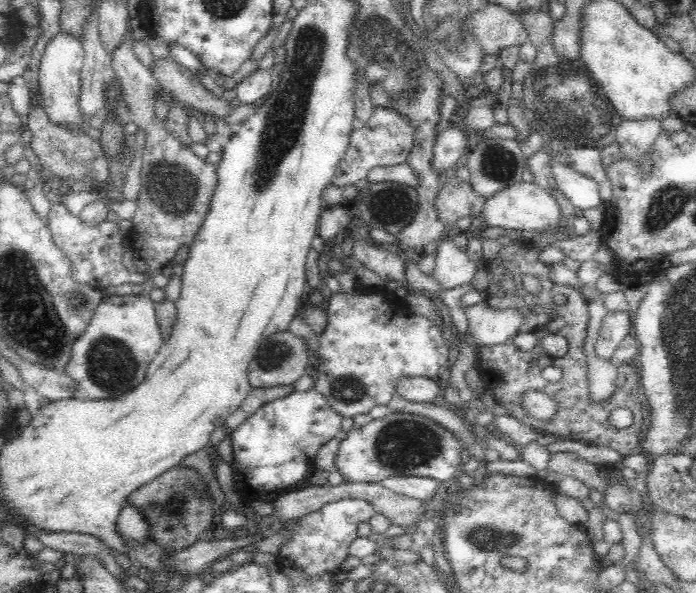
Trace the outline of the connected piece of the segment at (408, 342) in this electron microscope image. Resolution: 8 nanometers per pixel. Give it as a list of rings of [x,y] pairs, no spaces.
[[[371,286],[364,292],[348,294],[332,294],[327,308],[328,328],[319,338],[318,376],[312,387],[317,394],[322,394],[328,405],[344,418],[352,418],[360,414],[370,414],[372,408],[387,403],[396,396],[390,378],[396,376],[428,376],[436,377],[438,370],[448,364],[448,346],[445,337],[434,321],[409,310],[405,301],[398,301],[392,288],[381,289]]]

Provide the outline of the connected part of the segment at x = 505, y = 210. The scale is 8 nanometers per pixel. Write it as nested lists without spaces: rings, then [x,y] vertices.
[[[519,182],[504,190],[498,190],[493,196],[486,198],[482,211],[479,213],[483,220],[483,227],[498,226],[498,228],[512,228],[514,230],[545,230],[550,232],[560,228],[561,217],[558,202],[551,196],[551,192],[540,187],[535,182]]]

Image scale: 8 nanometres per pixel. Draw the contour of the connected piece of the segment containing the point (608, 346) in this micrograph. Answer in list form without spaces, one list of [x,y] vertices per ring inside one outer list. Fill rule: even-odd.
[[[608,310],[600,322],[596,336],[595,351],[598,361],[610,361],[626,335],[632,334],[633,318],[631,311]]]

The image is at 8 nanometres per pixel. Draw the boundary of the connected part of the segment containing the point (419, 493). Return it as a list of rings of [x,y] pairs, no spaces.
[[[390,476],[381,484],[399,495],[409,496],[425,503],[436,494],[437,482],[422,476]]]

